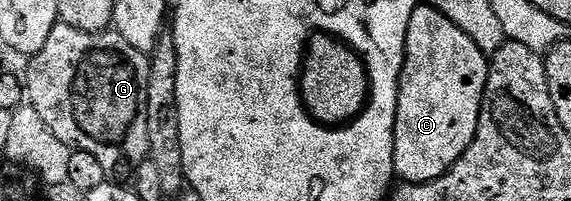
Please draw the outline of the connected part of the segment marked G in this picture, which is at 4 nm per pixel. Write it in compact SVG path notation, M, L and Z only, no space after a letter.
M57 22L39 53L31 56L26 74L26 99L46 121L50 133L70 149L94 153L105 176L112 181L128 181L149 158L150 132L146 125L146 105L150 85L150 58L130 45L115 29L86 33L74 25Z

